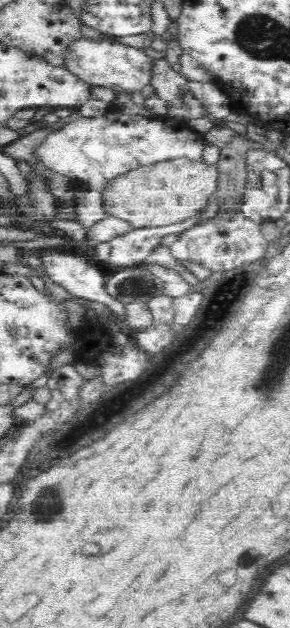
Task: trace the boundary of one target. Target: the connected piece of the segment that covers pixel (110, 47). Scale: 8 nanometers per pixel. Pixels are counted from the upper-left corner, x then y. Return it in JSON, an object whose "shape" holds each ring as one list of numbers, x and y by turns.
{"shape":[[102,35,101,39,80,36,71,41,62,53,63,67,80,81,90,86,110,87,117,94,141,90,151,78,151,58,130,44,116,40,116,37]]}

